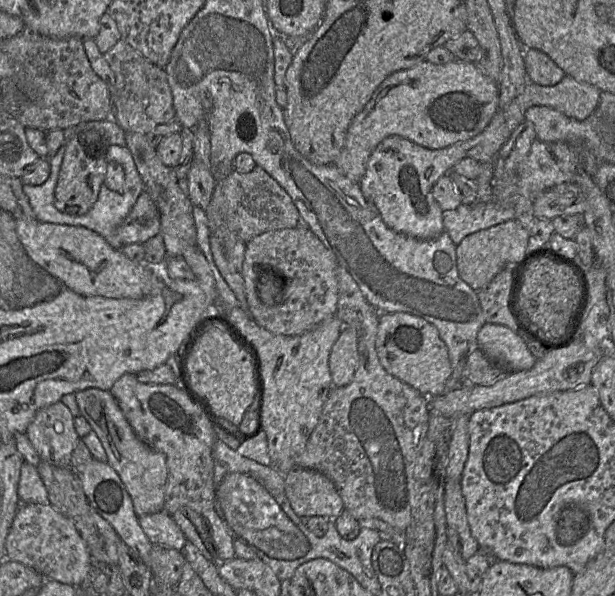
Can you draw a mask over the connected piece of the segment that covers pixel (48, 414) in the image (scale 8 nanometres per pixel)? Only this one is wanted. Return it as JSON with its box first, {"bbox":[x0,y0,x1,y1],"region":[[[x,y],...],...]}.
{"bbox":[26,401,80,467],"region":[[[62,401],[40,409],[29,424],[26,434],[42,461],[59,467],[71,466],[71,454],[80,439],[74,426],[74,416]]]}

